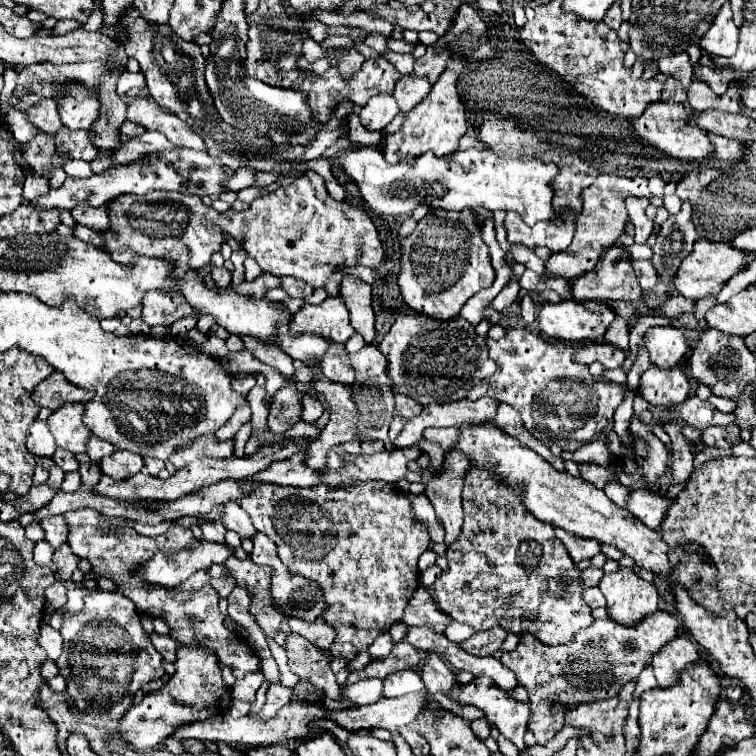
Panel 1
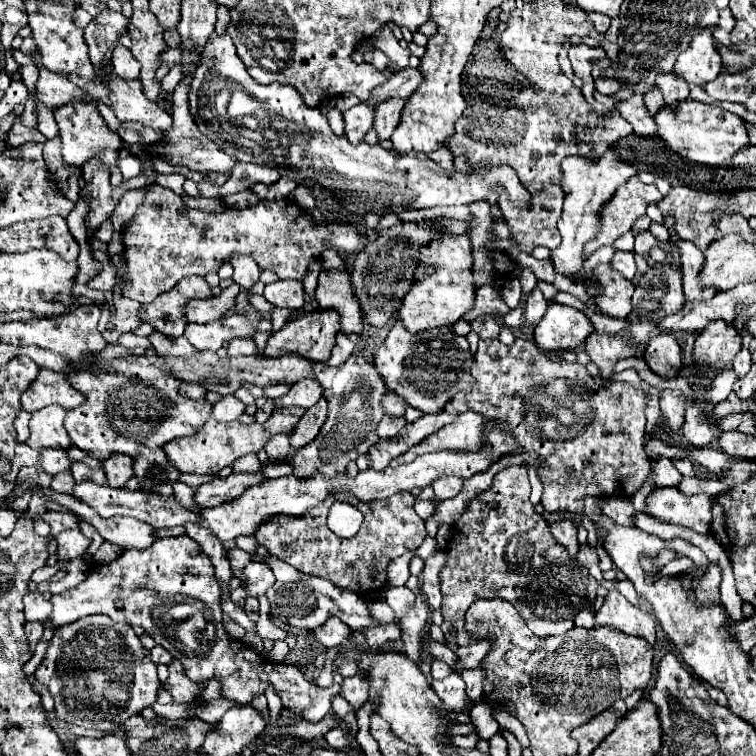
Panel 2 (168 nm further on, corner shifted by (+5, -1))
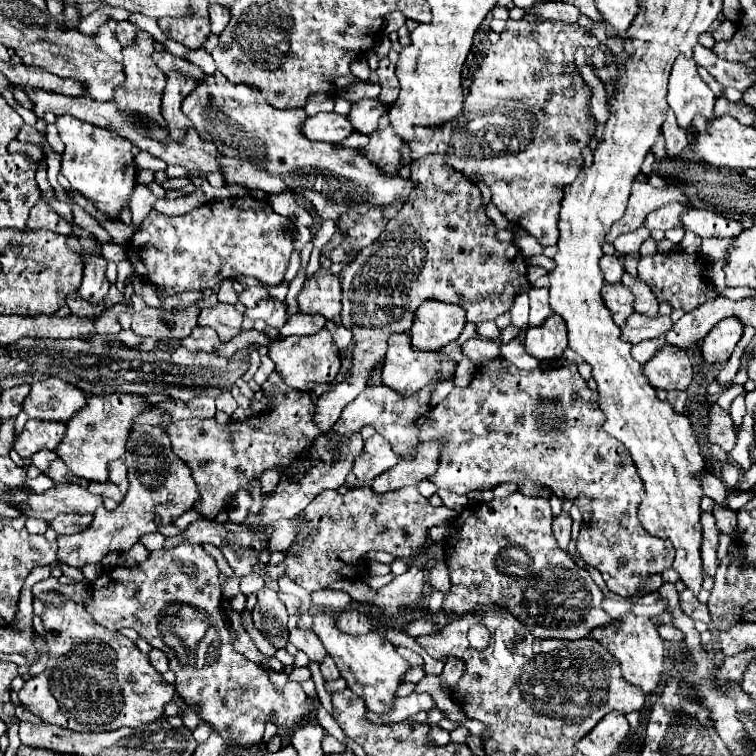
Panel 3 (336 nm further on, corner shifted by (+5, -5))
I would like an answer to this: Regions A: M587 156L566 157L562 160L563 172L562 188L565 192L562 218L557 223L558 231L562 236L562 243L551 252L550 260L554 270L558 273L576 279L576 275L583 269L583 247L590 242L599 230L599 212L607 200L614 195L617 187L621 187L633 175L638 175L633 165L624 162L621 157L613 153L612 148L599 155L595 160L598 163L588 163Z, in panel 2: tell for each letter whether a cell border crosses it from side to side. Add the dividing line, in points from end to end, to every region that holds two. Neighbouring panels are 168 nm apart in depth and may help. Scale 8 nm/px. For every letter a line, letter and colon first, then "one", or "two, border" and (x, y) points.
A: one

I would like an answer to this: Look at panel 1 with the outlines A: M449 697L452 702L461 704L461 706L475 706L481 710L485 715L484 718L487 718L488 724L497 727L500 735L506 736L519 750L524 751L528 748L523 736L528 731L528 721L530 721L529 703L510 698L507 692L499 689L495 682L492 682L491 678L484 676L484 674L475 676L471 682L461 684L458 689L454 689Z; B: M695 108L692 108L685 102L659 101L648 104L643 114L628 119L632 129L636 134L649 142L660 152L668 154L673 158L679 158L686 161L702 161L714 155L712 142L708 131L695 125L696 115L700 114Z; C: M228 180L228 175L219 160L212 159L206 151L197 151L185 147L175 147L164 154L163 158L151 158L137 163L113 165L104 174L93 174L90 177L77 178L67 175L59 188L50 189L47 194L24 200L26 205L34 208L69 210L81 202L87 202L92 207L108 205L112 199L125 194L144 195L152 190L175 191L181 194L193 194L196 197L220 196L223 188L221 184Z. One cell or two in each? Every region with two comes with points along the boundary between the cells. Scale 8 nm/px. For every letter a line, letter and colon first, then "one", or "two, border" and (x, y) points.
A: one
B: one
C: one

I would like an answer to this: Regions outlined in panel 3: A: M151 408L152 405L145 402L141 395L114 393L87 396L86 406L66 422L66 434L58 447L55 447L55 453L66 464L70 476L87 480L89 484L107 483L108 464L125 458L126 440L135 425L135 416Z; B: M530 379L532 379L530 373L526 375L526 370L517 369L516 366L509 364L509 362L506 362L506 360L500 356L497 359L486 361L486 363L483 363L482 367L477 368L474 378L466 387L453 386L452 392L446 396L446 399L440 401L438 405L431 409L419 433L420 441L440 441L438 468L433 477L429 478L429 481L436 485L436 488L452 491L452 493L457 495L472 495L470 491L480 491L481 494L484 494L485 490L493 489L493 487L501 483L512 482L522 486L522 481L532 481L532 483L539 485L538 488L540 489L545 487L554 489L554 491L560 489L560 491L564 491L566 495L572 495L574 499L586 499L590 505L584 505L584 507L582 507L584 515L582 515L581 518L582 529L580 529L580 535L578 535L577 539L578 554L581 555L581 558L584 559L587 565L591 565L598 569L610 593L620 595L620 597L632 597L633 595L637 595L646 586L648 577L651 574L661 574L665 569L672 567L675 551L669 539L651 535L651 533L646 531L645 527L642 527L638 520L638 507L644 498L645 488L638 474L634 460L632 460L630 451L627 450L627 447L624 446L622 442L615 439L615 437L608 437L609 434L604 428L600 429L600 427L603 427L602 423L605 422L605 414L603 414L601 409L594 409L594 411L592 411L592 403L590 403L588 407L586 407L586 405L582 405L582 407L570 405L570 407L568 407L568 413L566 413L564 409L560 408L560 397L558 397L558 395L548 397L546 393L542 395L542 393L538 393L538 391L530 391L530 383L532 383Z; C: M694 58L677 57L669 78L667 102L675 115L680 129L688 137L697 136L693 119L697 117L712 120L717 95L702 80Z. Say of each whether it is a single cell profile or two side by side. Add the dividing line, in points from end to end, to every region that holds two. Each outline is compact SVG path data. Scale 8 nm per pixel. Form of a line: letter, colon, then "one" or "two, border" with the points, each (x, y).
A: one
B: one
C: one

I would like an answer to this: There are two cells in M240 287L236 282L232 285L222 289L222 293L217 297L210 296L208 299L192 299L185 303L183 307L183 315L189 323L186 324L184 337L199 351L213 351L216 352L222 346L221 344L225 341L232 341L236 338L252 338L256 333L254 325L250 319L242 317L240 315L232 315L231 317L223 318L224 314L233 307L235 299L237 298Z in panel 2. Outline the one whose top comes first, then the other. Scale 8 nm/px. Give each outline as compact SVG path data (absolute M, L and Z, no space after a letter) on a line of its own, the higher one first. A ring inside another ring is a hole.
M236 282L222 289L217 297L210 296L208 299L192 299L185 303L183 315L188 322L206 324L223 318L224 314L233 307L240 287Z
M234 314L206 324L189 322L186 324L183 335L198 352L204 350L216 352L225 341L252 338L255 333L250 319Z

